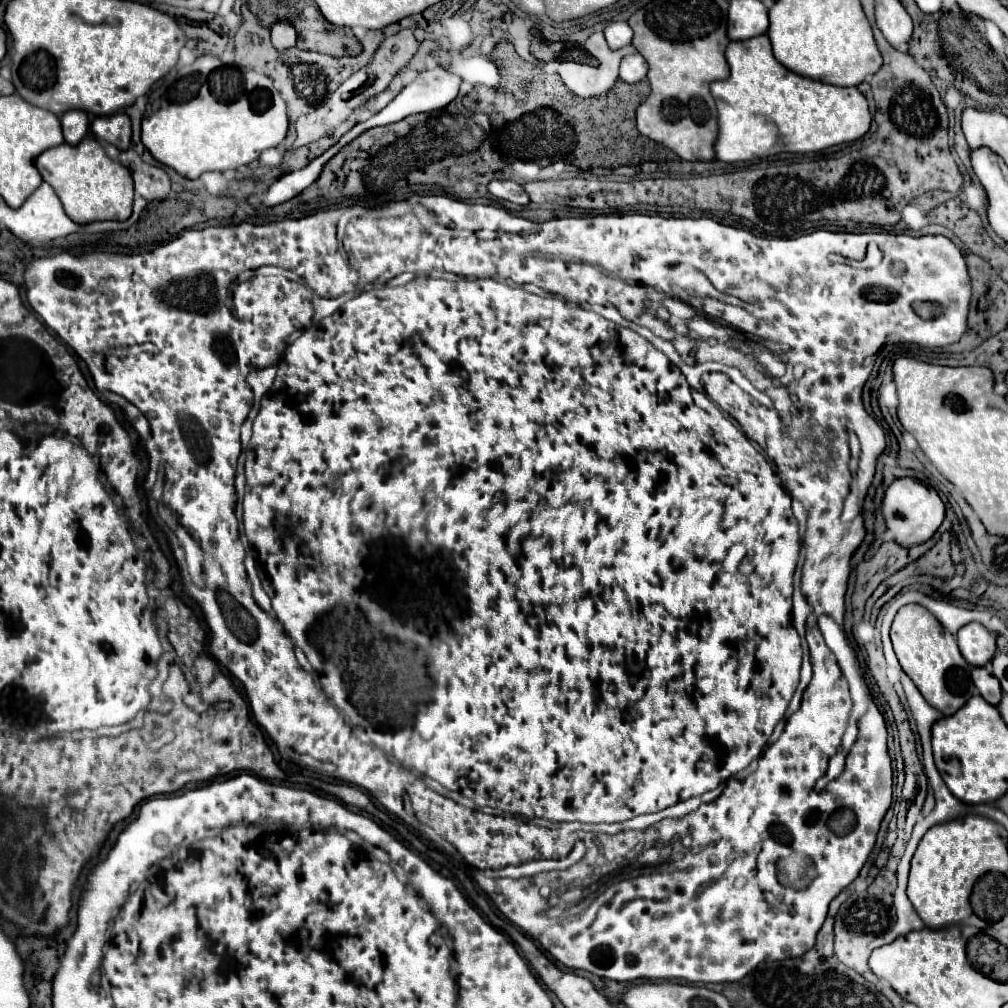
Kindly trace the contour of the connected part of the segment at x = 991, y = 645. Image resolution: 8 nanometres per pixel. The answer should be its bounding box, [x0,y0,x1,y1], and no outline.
[957,624,997,666]

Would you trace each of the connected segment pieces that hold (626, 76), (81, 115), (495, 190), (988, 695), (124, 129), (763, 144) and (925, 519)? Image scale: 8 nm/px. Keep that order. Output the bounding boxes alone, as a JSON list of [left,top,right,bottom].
[[619,54,647,84],[61,110,89,146],[489,180,529,204],[971,668,1003,706],[91,114,131,150],[711,36,871,162],[883,478,945,546]]

